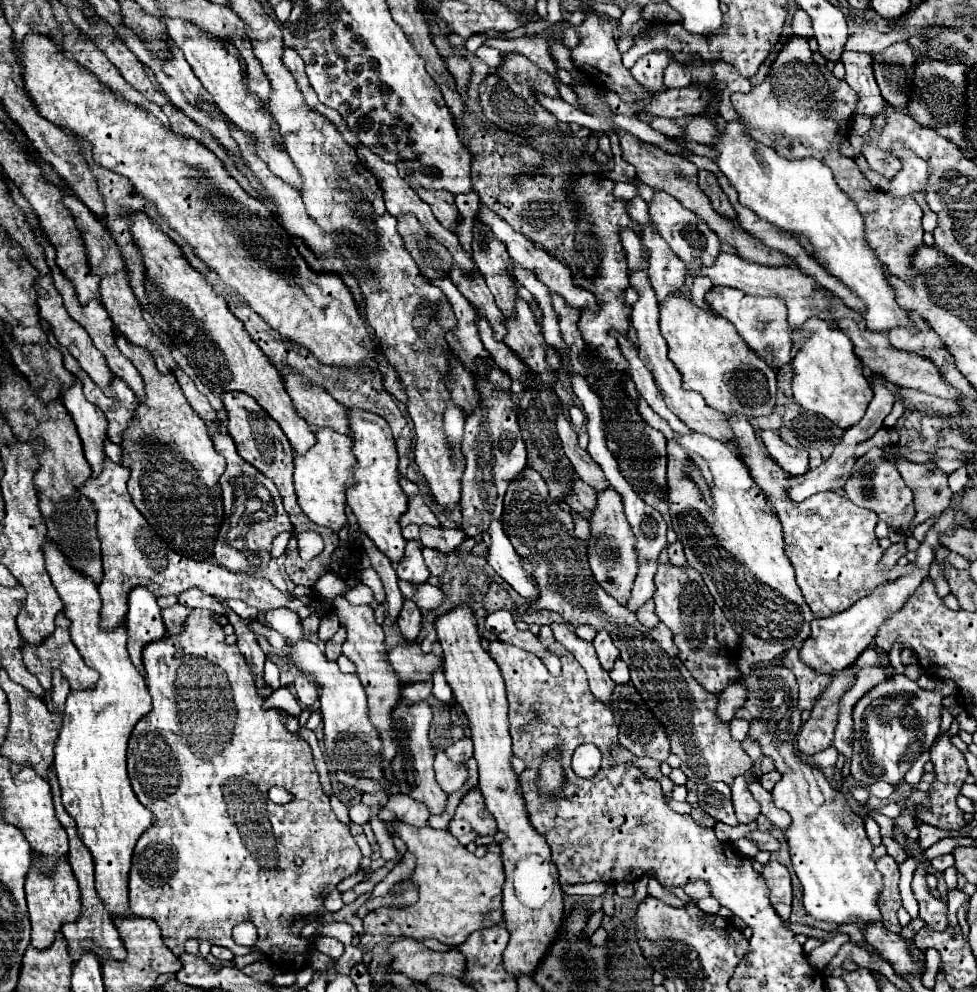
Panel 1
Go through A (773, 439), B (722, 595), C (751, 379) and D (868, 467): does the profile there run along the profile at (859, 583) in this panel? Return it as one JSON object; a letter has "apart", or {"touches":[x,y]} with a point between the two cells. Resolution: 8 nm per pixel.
{"A":{"touches":[771,456]},"B":{"touches":[782,536]},"C":{"touches":[737,413]},"D":{"touches":[861,507]}}

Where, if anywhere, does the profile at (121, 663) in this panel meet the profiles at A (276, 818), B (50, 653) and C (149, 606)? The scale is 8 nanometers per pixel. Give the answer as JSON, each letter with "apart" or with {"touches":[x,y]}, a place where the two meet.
{"A":{"touches":[135,794]},"B":{"touches":[81,656]},"C":{"touches":[129,654]}}

